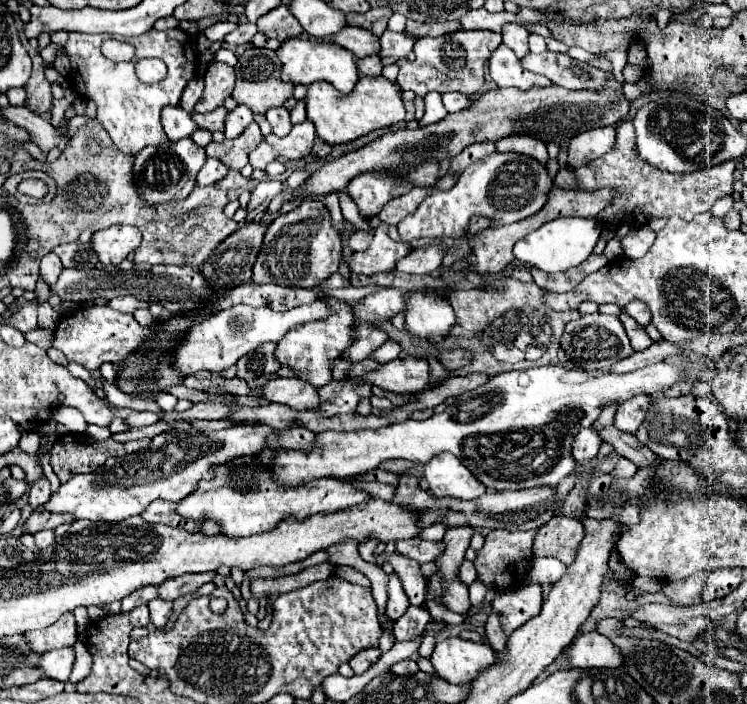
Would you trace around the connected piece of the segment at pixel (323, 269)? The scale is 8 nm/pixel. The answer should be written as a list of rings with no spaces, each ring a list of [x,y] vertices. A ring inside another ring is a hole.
[[[304,200],[298,208],[278,216],[266,230],[262,250],[254,264],[254,282],[282,284],[296,288],[316,288],[338,272],[342,238],[330,224],[330,212],[320,200]]]

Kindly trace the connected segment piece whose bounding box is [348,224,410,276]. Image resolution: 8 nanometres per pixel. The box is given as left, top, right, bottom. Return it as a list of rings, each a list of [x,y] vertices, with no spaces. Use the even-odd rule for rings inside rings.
[[[380,224],[374,232],[374,240],[364,252],[352,252],[348,266],[356,274],[376,274],[376,272],[392,272],[394,264],[410,252],[410,246],[404,242],[394,242],[386,234],[388,226]]]

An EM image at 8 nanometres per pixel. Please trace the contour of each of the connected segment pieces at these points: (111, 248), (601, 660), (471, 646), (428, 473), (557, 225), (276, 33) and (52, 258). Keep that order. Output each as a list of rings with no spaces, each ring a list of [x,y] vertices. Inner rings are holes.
[[[110,226],[92,234],[92,248],[104,266],[118,266],[142,242],[142,234],[134,226]]]
[[[588,632],[578,636],[566,650],[570,668],[620,668],[622,654],[602,634]]]
[[[454,636],[436,644],[430,662],[442,680],[450,684],[470,684],[480,670],[496,662],[496,652],[488,644]]]
[[[450,452],[436,454],[424,466],[424,478],[436,496],[474,500],[486,492],[486,486]]]
[[[576,216],[556,218],[552,222],[546,222],[538,230],[530,232],[520,242],[516,242],[514,256],[522,264],[540,268],[544,272],[564,272],[568,268],[582,264],[592,254],[598,238],[600,238],[600,224],[594,218],[576,218]]]
[[[278,6],[270,10],[262,18],[258,18],[256,26],[258,26],[258,32],[262,32],[268,38],[276,38],[280,42],[302,34],[302,26],[294,20],[294,16],[286,6]]]
[[[50,252],[50,254],[46,254],[46,256],[42,258],[42,262],[40,262],[40,278],[42,278],[46,284],[54,284],[54,282],[58,280],[62,268],[64,268],[64,266],[62,266],[60,258]]]

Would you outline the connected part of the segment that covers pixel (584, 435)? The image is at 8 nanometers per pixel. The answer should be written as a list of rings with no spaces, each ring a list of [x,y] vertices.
[[[584,428],[574,436],[574,446],[572,446],[572,454],[576,462],[588,462],[598,454],[598,448],[602,444],[602,438],[592,430],[592,428]]]

